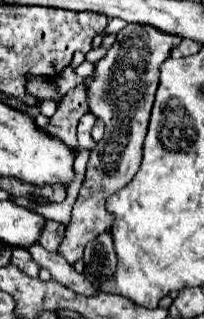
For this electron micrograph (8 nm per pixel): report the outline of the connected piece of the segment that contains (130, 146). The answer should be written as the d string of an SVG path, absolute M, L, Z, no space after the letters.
M129 24L117 34L117 40L109 48L107 56L95 64L95 78L87 82L87 100L91 112L105 122L105 136L91 150L85 182L73 204L63 244L59 244L59 254L65 256L69 264L83 258L87 242L109 230L113 216L105 210L105 200L127 186L139 170L149 114L159 86L159 66L169 58L171 48L175 48L179 40L179 36L167 36L155 28Z

